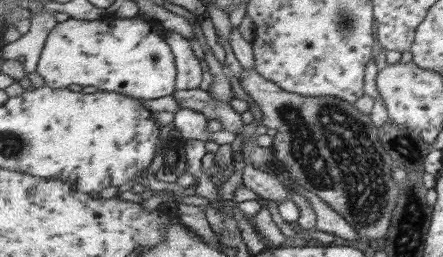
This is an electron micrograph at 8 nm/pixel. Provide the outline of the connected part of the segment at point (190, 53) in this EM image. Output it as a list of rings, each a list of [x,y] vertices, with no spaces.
[[[175,31],[166,35],[170,46],[173,47],[176,63],[178,66],[177,89],[194,90],[203,81],[203,69],[201,60],[197,59],[197,54],[192,46],[192,41],[181,37]]]

